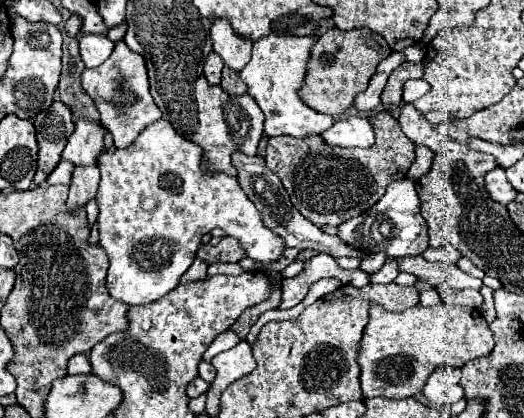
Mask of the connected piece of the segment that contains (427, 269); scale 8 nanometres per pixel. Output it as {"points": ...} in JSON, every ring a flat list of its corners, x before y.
{"points":[[421,255,399,259,399,271,407,271,407,273,419,277,419,279,427,279,435,287,439,287,443,283,451,285,454,289,465,289,469,287,481,289,483,287,481,279,467,275,456,264,427,263]]}

